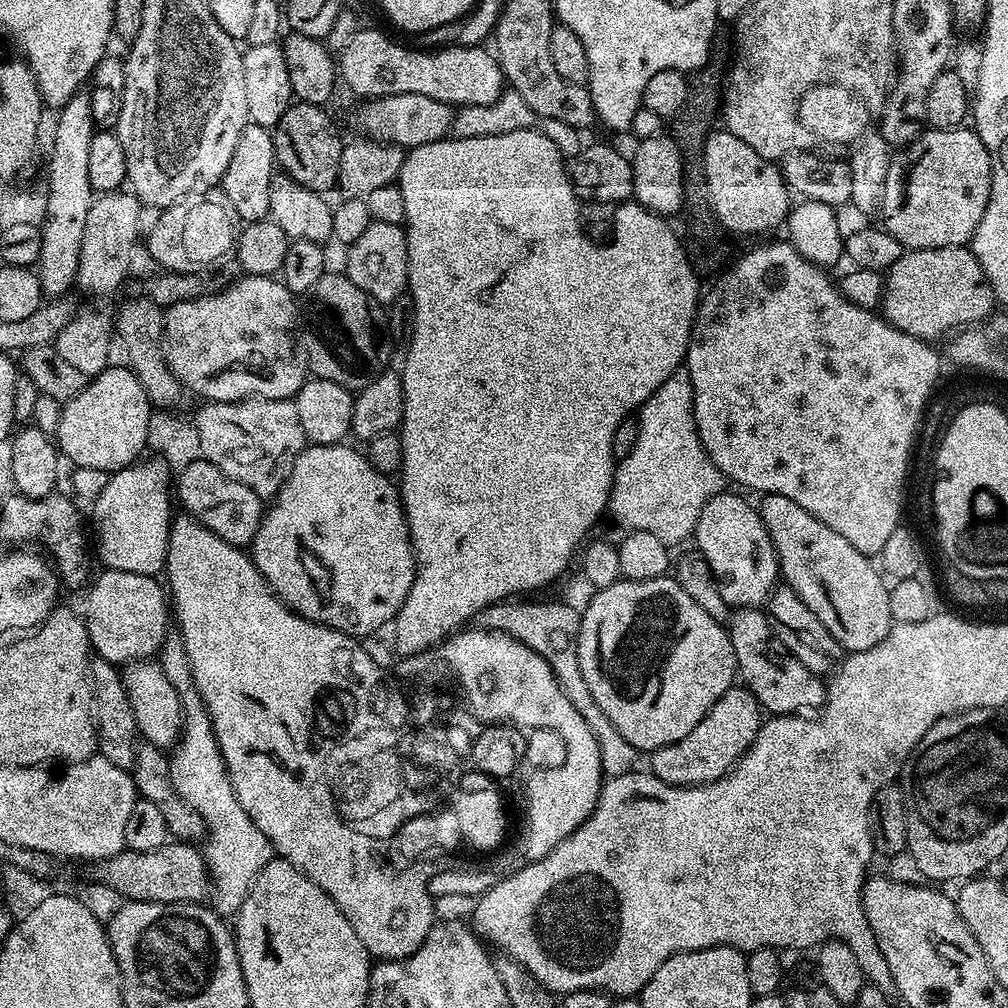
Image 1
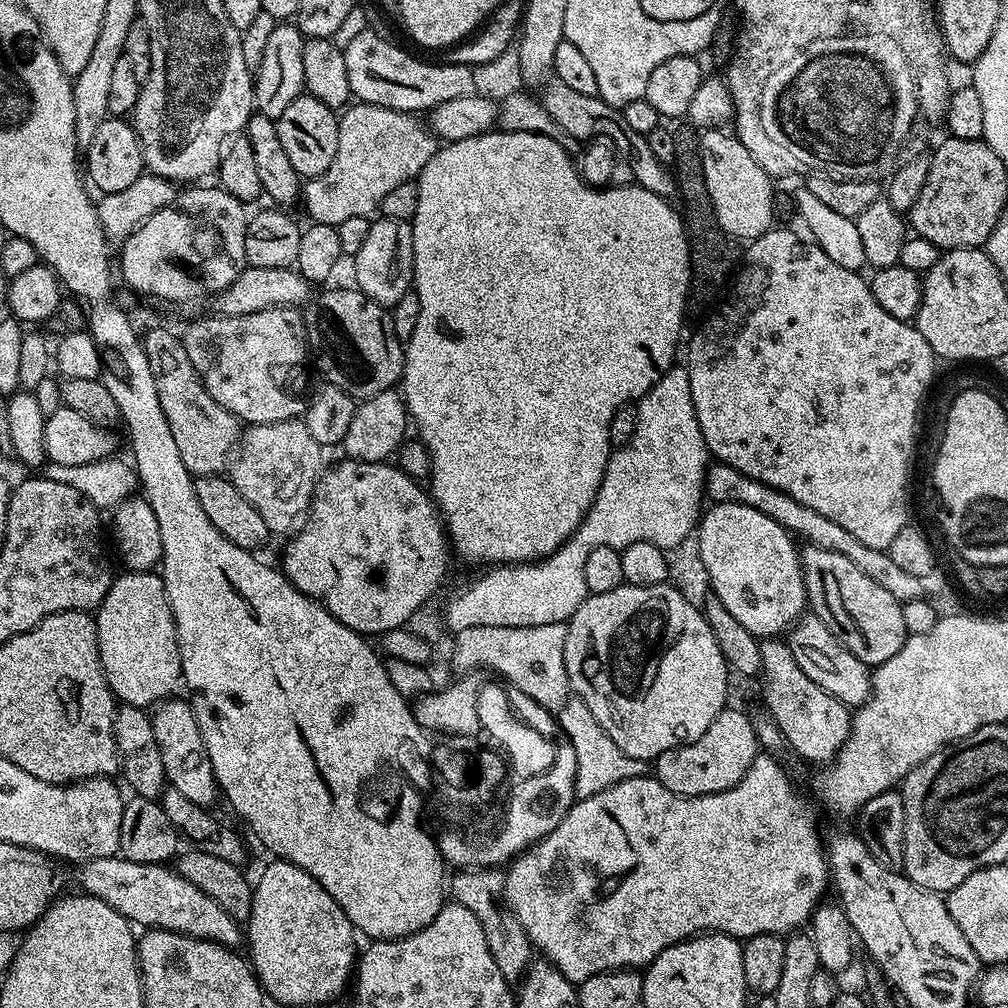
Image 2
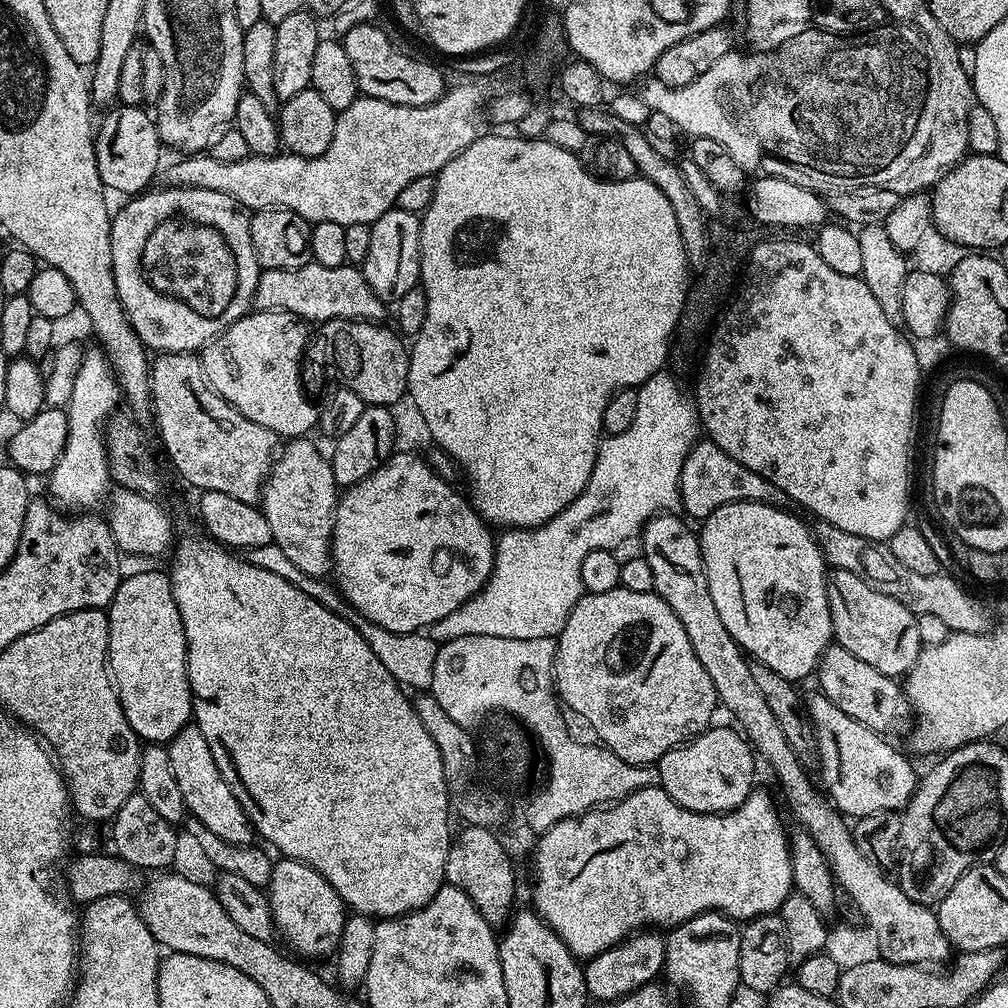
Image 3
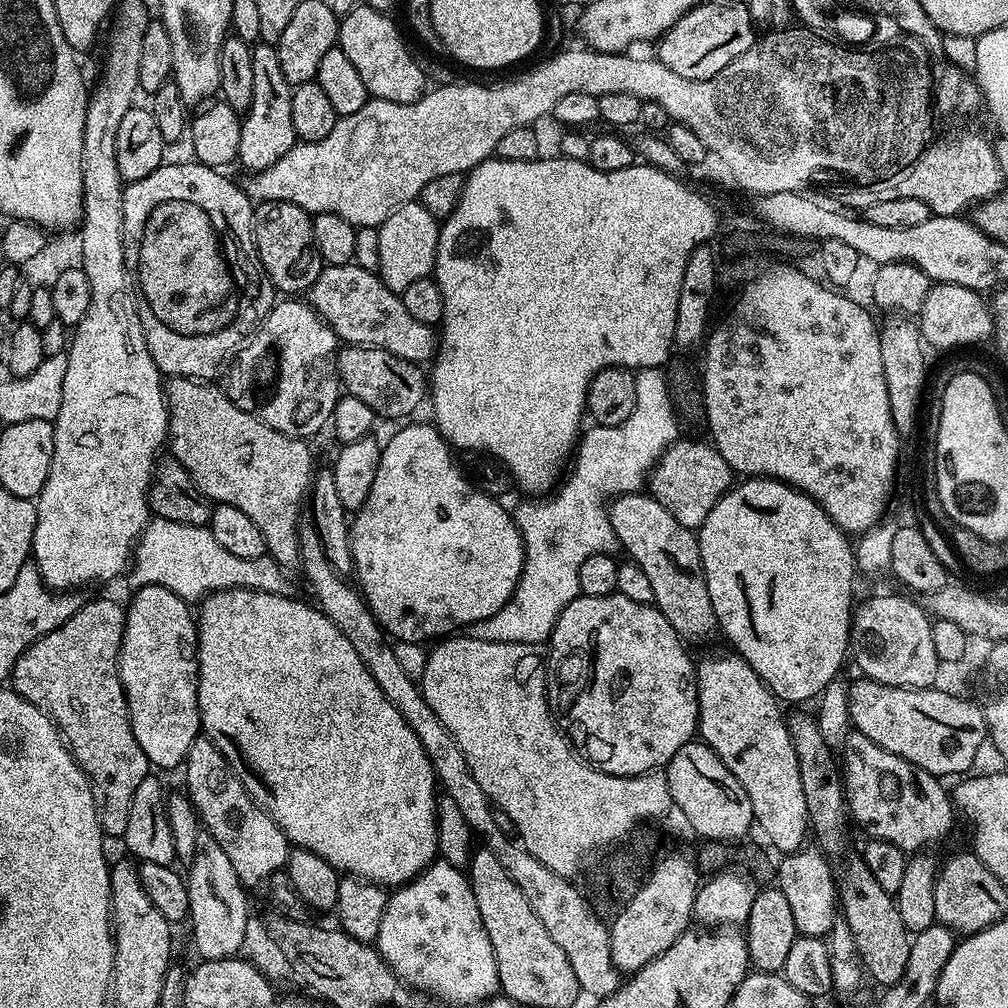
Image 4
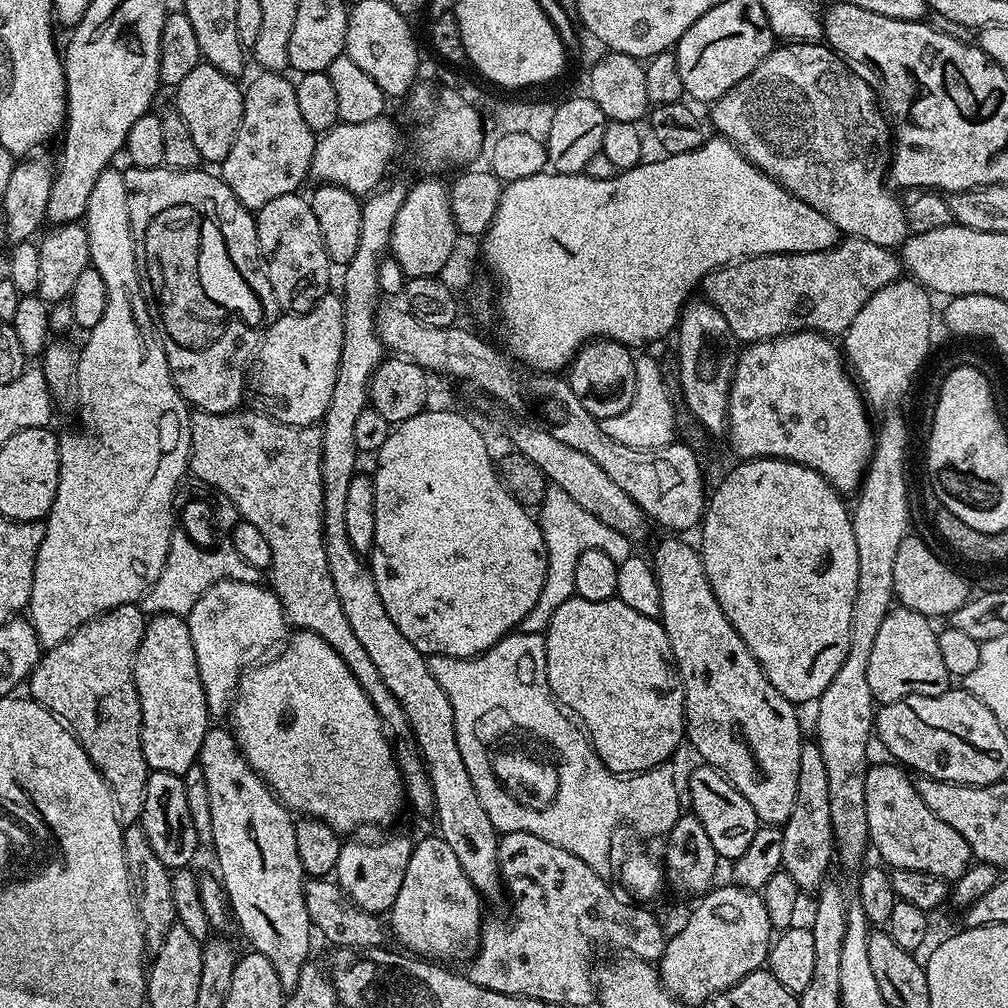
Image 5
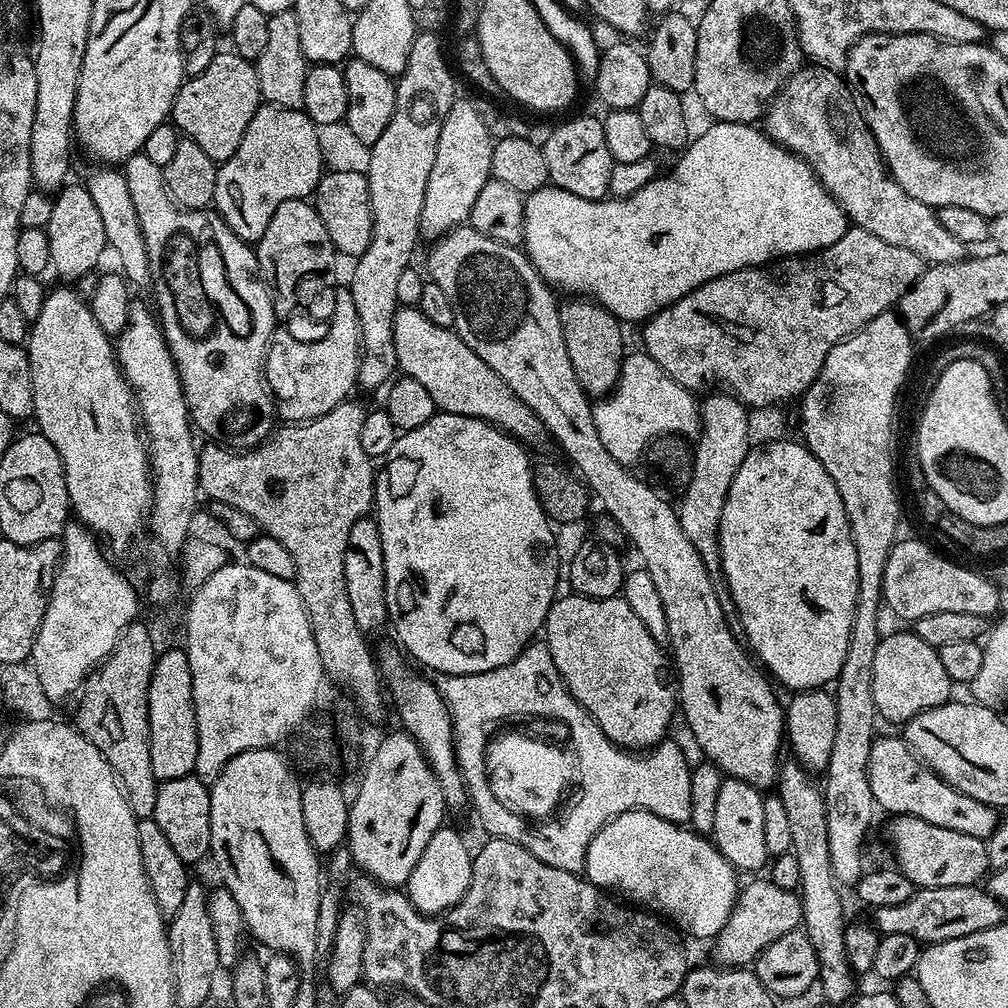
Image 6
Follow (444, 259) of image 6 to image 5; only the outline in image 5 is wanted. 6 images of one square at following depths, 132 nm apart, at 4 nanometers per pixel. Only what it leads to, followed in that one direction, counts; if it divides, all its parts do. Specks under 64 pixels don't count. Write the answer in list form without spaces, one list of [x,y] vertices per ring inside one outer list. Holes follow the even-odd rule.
[[[668,534],[665,536],[668,537],[657,546],[656,553],[650,556],[650,563],[656,569],[658,590],[662,590],[662,610],[660,611],[659,619],[666,630],[666,638],[670,642],[672,658],[676,662],[676,670],[684,689],[684,731],[687,743],[690,742],[696,747],[696,752],[704,759],[701,761],[705,765],[719,768],[720,773],[740,791],[742,798],[746,798],[746,802],[750,802],[750,806],[754,806],[754,814],[761,825],[782,826],[790,818],[790,813],[794,810],[794,794],[798,794],[798,758],[800,757],[802,737],[800,737],[800,720],[796,717],[796,712],[798,712],[797,705],[793,704],[791,700],[787,700],[768,681],[766,674],[760,668],[760,664],[754,658],[754,654],[750,654],[746,642],[742,642],[742,638],[736,633],[734,626],[730,626],[726,614],[722,614],[722,606],[718,606],[718,598],[714,598],[714,590],[710,590],[710,582],[704,573],[699,551],[693,545],[691,548],[684,541],[684,538],[681,538],[679,535]]]

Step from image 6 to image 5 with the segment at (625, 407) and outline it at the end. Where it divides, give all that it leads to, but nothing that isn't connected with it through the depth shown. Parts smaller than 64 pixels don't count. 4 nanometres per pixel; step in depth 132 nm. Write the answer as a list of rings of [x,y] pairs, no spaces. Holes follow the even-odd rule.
[[[636,356],[634,402],[630,402],[629,408],[622,410],[622,414],[614,414],[614,418],[606,418],[602,422],[604,433],[614,442],[622,442],[631,448],[661,448],[673,443],[676,409],[673,397],[662,384],[660,364],[661,361],[652,356]]]

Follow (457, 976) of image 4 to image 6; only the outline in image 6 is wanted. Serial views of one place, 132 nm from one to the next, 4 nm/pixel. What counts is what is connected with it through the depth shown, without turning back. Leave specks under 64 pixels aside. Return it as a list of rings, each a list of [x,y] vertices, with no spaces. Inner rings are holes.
[[[441,826],[434,838],[426,842],[422,858],[414,866],[406,885],[406,895],[419,912],[426,916],[440,916],[458,904],[472,881],[473,853],[468,853],[464,840],[449,826]]]

